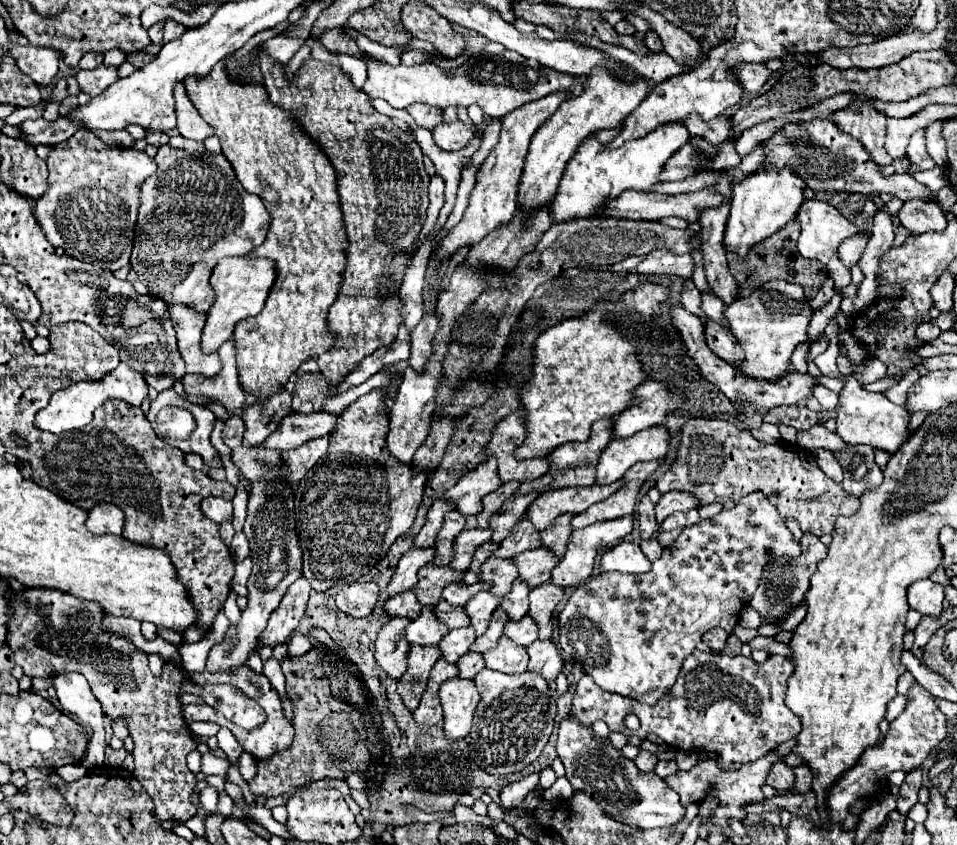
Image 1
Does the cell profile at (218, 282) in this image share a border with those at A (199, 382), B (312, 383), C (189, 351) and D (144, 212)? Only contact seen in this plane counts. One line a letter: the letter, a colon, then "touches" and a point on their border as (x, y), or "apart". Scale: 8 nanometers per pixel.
A: touches (223, 343)
B: apart
C: touches (201, 336)
D: touches (211, 274)

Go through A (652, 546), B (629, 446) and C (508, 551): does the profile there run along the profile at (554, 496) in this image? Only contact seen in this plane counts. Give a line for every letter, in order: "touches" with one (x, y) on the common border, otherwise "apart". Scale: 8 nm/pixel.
A: apart
B: touches (608, 483)
C: touches (532, 523)

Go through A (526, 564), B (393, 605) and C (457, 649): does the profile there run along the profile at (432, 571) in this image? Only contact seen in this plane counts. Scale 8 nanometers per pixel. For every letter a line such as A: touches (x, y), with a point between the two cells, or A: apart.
A: apart
B: touches (417, 597)
C: apart

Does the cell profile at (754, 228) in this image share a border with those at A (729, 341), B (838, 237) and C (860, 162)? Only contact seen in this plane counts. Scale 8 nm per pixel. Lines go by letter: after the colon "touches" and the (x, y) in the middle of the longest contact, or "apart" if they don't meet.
A: apart
B: touches (799, 208)
C: touches (791, 169)

